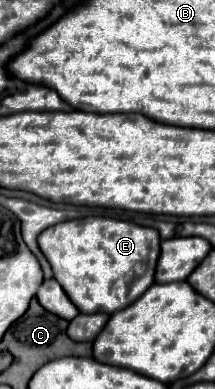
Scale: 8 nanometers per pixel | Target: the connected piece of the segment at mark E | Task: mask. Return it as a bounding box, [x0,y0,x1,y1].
[38,216,160,314]

